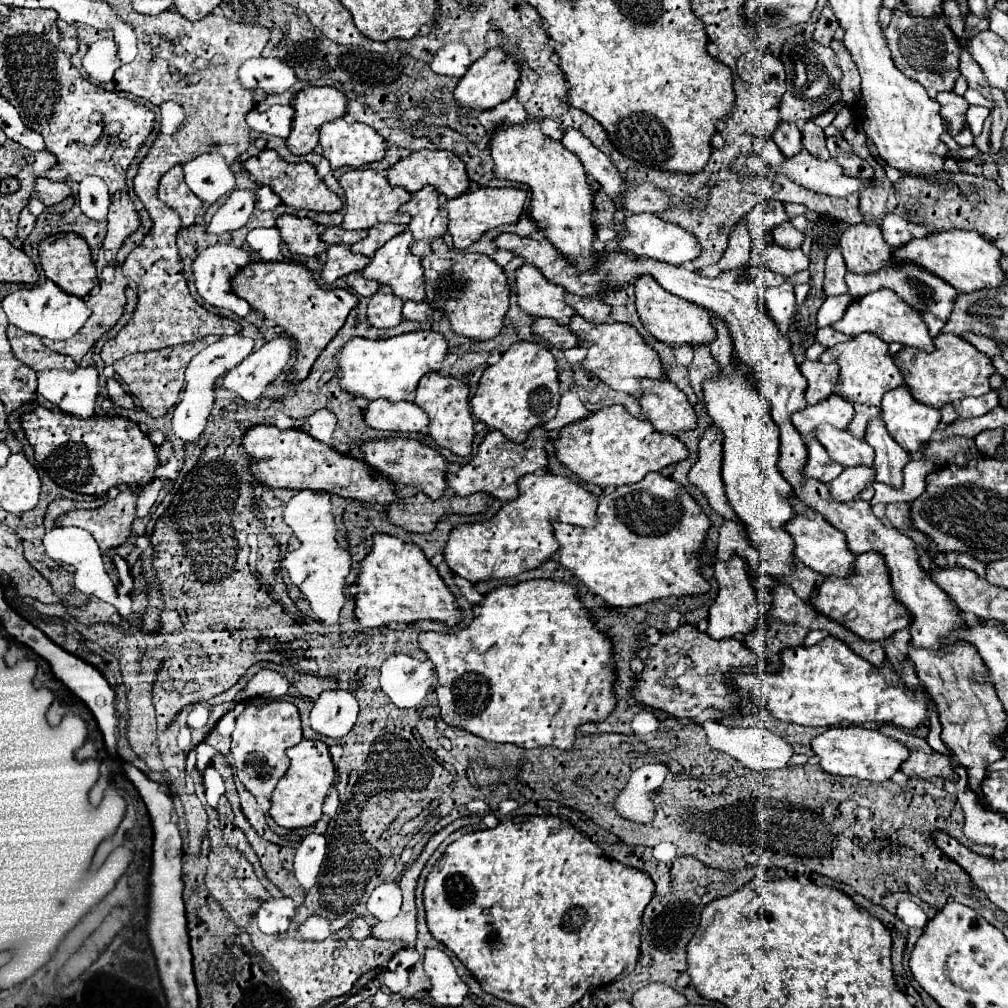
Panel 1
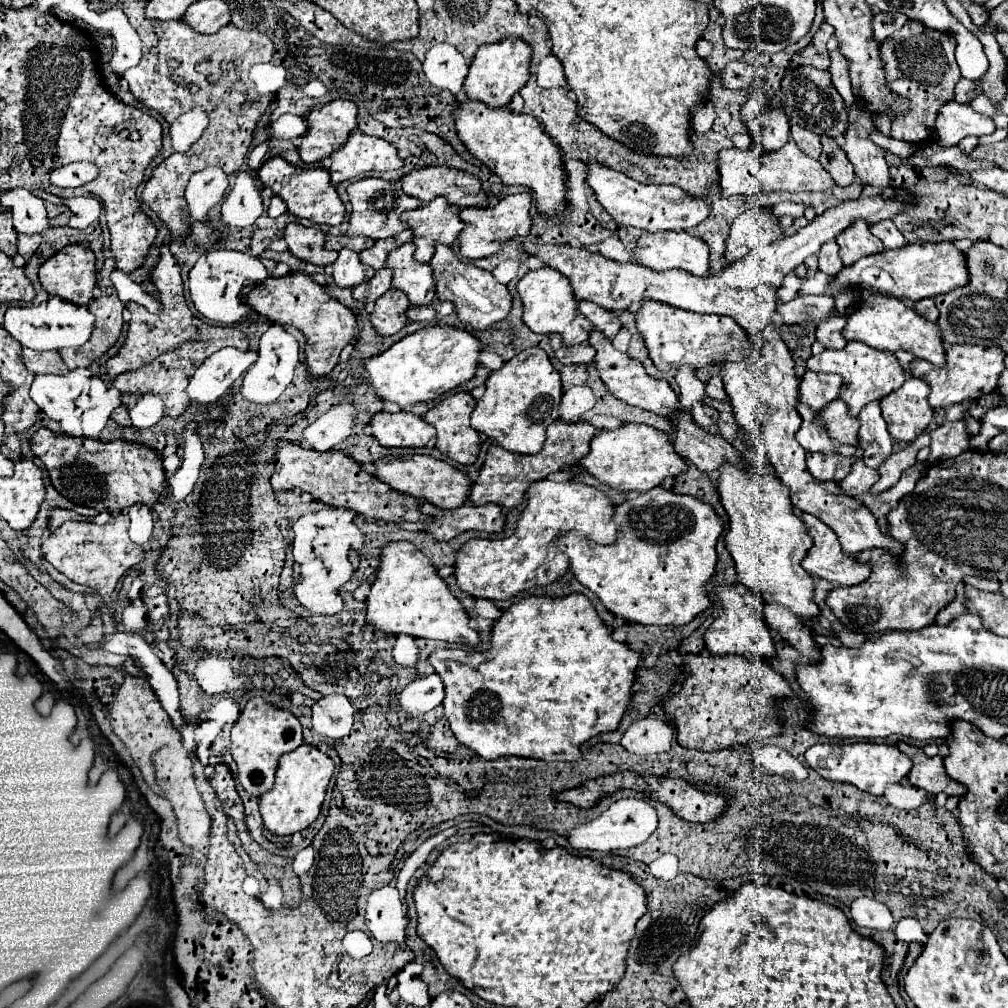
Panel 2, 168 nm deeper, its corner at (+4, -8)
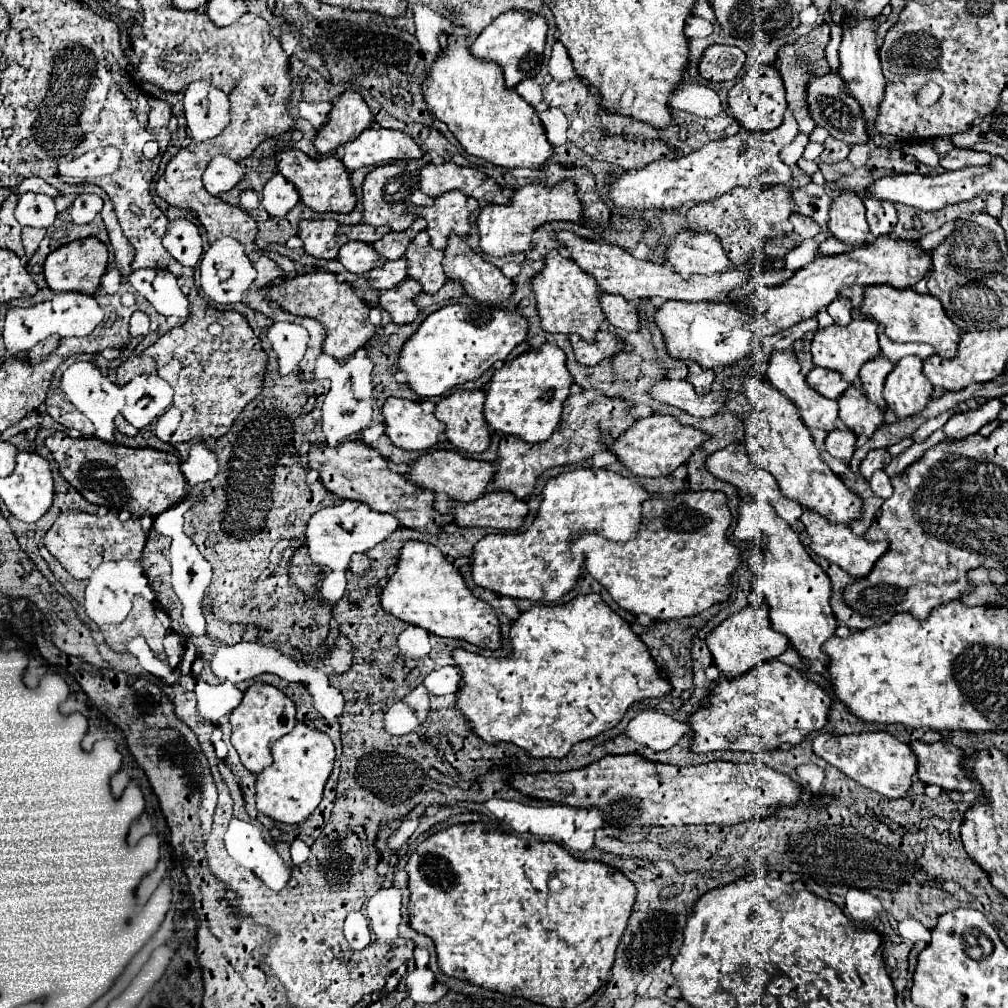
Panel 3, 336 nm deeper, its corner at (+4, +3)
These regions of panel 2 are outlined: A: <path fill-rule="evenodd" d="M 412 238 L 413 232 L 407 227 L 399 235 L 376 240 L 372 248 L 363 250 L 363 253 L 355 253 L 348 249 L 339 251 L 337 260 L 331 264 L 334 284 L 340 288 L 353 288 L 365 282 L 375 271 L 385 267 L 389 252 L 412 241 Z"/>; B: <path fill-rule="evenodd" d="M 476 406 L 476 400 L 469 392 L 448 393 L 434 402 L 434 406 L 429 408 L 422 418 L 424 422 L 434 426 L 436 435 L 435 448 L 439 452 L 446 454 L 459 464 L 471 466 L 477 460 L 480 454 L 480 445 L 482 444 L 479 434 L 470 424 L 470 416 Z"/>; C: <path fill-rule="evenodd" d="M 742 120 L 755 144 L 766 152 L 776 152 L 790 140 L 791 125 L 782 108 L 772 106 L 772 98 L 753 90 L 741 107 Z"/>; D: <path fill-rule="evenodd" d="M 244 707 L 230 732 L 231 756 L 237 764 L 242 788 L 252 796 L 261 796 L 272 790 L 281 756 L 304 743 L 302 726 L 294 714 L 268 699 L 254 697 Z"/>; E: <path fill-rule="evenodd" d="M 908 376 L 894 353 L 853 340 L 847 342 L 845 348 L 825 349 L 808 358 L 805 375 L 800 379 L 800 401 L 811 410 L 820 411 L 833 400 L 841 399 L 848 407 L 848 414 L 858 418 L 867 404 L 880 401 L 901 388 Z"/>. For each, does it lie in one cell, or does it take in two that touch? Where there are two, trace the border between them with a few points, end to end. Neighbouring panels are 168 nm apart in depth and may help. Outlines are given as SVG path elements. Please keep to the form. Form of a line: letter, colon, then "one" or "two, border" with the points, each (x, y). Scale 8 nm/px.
A: two, border (359, 253), (358, 258), (374, 271)
B: one
C: one
D: one
E: two, border (806, 370), (836, 374), (841, 379), (841, 388), (837, 394), (838, 398)

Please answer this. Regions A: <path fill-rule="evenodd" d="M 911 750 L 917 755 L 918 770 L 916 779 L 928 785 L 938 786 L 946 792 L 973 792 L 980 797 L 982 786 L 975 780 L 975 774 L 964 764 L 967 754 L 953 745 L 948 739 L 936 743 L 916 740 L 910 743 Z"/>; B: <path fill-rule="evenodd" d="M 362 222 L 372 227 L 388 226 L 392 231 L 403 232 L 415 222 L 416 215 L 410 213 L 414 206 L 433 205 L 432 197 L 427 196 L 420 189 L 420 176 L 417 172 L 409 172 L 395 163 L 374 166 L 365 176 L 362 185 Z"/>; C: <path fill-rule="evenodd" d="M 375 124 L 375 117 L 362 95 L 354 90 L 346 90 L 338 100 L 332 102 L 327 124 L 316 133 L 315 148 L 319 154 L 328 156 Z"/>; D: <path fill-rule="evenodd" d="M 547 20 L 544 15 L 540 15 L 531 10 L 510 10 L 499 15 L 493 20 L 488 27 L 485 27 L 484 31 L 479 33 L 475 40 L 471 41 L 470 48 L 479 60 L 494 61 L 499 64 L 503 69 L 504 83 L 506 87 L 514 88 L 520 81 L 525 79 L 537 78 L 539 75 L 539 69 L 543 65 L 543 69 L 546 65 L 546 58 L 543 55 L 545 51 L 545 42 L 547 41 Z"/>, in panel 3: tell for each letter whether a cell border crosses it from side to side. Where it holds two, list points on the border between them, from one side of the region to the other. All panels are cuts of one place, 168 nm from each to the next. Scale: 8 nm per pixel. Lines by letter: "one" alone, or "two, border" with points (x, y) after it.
A: one
B: one
C: one
D: one

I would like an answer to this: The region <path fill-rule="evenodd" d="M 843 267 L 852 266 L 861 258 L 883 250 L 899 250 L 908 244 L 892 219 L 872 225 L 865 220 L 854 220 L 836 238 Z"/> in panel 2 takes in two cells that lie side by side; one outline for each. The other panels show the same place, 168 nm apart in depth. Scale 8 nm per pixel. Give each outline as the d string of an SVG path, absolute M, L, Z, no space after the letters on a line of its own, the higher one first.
M854 220L836 238L843 267L852 266L861 258L886 250L884 244L871 233L865 220Z
M892 219L881 220L879 223L872 224L870 230L884 244L886 249L899 250L908 244Z

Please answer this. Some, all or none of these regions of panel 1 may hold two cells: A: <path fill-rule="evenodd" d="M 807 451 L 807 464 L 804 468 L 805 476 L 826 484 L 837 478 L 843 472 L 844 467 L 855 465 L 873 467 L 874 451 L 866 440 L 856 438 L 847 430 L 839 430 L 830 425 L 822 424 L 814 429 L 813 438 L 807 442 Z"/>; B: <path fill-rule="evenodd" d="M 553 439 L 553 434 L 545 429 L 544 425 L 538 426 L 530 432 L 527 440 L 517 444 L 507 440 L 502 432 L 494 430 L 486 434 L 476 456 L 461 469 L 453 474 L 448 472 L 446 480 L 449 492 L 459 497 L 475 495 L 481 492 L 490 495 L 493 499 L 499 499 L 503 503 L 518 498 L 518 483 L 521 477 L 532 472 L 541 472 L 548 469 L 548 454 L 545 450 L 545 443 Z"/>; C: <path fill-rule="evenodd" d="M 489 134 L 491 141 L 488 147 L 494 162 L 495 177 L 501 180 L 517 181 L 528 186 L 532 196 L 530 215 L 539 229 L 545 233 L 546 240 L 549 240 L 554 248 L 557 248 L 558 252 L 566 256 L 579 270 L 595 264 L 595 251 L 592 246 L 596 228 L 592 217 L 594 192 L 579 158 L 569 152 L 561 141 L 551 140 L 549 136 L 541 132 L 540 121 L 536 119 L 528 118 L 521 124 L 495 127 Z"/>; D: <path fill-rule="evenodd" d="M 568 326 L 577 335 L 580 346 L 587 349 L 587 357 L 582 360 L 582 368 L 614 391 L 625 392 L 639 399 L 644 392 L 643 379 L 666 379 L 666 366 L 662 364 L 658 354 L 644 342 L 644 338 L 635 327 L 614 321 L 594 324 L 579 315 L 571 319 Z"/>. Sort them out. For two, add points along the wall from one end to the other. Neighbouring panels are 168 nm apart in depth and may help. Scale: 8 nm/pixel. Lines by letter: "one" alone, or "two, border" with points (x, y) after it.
A: two, border (813, 438), (820, 443), (832, 459), (844, 466)
B: one
C: one
D: one

